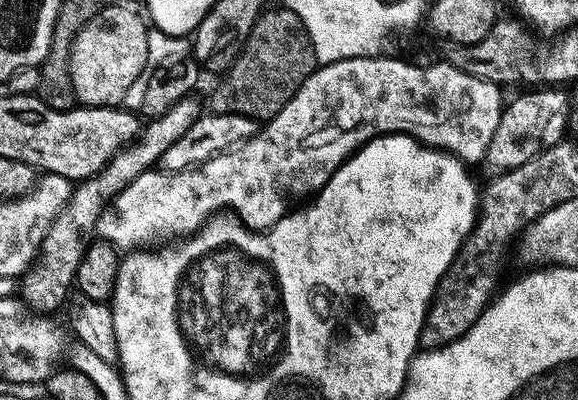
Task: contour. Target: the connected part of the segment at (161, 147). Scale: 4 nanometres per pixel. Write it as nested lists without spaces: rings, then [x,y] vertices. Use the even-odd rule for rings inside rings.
[[[193,98],[180,99],[162,115],[148,120],[140,128],[137,137],[128,146],[114,151],[108,163],[97,174],[92,175],[90,179],[80,180],[74,186],[73,194],[47,229],[37,258],[30,263],[29,270],[20,276],[19,298],[29,311],[57,313],[53,311],[59,310],[60,307],[62,310],[66,306],[87,240],[94,234],[97,224],[102,222],[107,208],[116,200],[113,198],[117,194],[125,193],[127,185],[131,185],[135,177],[139,177],[145,171],[154,170],[160,164],[163,153],[167,153],[167,149],[171,149],[171,145],[175,145],[175,141],[179,141],[179,137],[183,137],[183,133],[187,133],[187,129],[191,129],[191,125],[195,125],[197,118],[203,114],[200,101]]]

